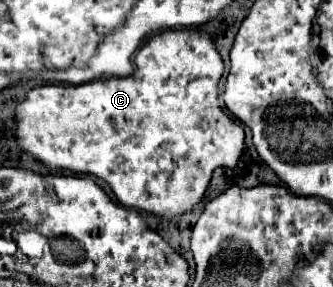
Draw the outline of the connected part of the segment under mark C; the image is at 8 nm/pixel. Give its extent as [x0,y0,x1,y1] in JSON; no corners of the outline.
[17,31,243,219]

